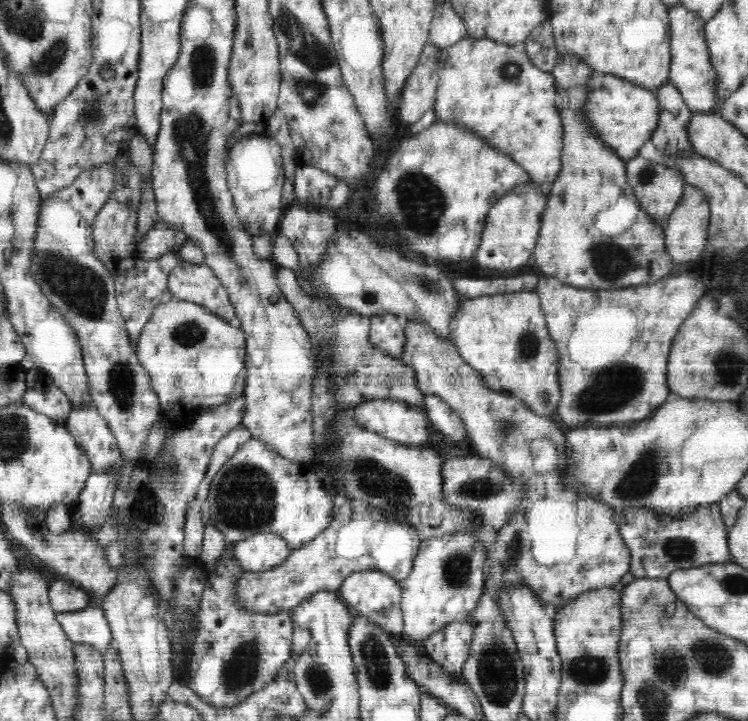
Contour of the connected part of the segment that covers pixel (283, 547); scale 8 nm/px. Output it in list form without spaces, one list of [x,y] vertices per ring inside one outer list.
[[[258,533],[246,540],[236,542],[234,559],[245,571],[260,572],[282,564],[290,552],[291,545],[278,533]]]

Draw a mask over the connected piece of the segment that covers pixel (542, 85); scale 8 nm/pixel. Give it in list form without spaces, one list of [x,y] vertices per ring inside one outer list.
[[[464,37],[442,49],[439,56],[438,85],[435,94],[435,117],[438,121],[458,123],[460,127],[480,135],[490,147],[512,157],[520,164],[531,181],[552,184],[560,174],[563,147],[563,122],[559,113],[557,87],[551,72],[544,72],[530,62],[523,45],[509,45],[485,38]]]

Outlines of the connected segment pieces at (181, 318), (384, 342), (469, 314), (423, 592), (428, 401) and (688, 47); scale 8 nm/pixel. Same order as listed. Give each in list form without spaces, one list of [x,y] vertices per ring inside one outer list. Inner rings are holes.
[[[172,299],[160,304],[138,340],[133,345],[140,364],[148,371],[151,385],[160,401],[163,419],[174,419],[176,415],[194,418],[204,408],[216,408],[218,404],[232,402],[244,394],[246,386],[246,337],[241,327],[234,327],[226,320],[215,316],[202,305]]]
[[[391,313],[375,315],[369,318],[371,321],[368,339],[370,343],[378,347],[378,350],[393,357],[401,356],[406,344],[406,329],[408,322],[404,317]]]
[[[532,291],[463,298],[450,324],[450,342],[482,375],[490,390],[519,398],[538,416],[550,417],[560,402],[558,351],[550,337],[538,293]]]
[[[460,531],[451,535],[437,536],[421,541],[410,574],[402,580],[401,611],[403,614],[402,637],[416,644],[423,644],[433,632],[456,621],[466,621],[476,608],[478,599],[485,591],[486,549],[476,541],[474,533]]]
[[[435,394],[425,395],[423,412],[426,413],[430,424],[450,438],[452,442],[460,445],[467,440],[464,421],[442,397]]]
[[[678,4],[669,7],[668,19],[670,19],[670,72],[668,82],[672,83],[682,98],[686,101],[691,111],[698,113],[716,112],[716,71],[710,64],[710,50],[706,45],[704,19],[698,18],[695,12]]]

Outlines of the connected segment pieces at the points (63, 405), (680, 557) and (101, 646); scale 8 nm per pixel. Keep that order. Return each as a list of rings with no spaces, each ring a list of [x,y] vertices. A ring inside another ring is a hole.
[[[52,382],[27,389],[23,402],[36,412],[64,424],[72,410],[70,399]]]
[[[719,503],[693,507],[680,514],[654,510],[654,507],[627,508],[617,517],[618,530],[628,551],[630,571],[636,579],[667,579],[672,572],[704,564],[732,563],[728,530],[721,519]]]
[[[94,603],[82,610],[57,613],[57,621],[72,642],[91,645],[103,653],[113,642],[103,609]]]

